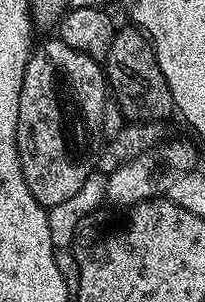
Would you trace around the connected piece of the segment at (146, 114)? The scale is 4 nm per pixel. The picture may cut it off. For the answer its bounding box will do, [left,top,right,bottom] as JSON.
[105,27,173,123]

